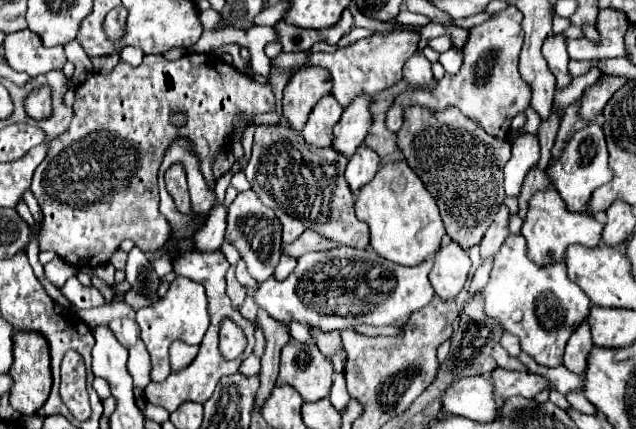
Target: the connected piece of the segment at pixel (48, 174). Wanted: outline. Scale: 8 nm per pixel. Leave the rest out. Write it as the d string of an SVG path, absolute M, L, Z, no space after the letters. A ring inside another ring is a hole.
M192 52L174 62L160 56L144 56L144 62L138 68L118 62L110 74L88 74L88 78L76 88L70 128L52 142L46 160L36 168L32 178L32 194L40 202L44 216L38 230L40 250L54 250L62 260L76 268L94 268L96 264L108 262L120 242L126 239L132 240L143 252L158 250L170 238L170 224L158 210L156 186L158 168L166 148L176 138L188 138L192 142L192 152L200 160L200 170L212 188L214 176L210 170L210 152L214 154L218 148L226 146L234 114L260 114L272 112L274 108L276 98L268 84L258 84L252 76L222 62L216 54ZM172 112L188 114L188 124L184 128L174 128L170 124Z

